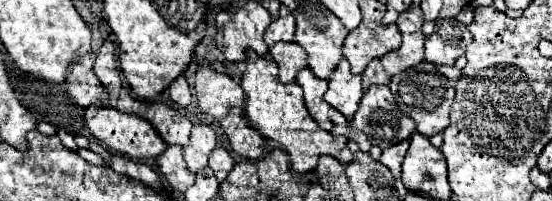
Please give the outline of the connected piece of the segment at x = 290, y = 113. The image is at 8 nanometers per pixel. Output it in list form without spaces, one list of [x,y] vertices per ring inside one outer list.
[[[248,51],[246,71],[242,75],[242,89],[246,101],[246,117],[250,125],[256,127],[256,131],[260,131],[262,137],[278,141],[288,151],[294,171],[314,171],[322,155],[336,157],[340,163],[352,161],[352,153],[348,151],[348,147],[344,147],[346,139],[332,137],[328,131],[322,131],[314,123],[314,119],[310,119],[310,113],[302,103],[302,89],[296,83],[278,83],[278,65],[274,65],[270,59],[264,59],[260,55],[254,55],[254,51]]]

